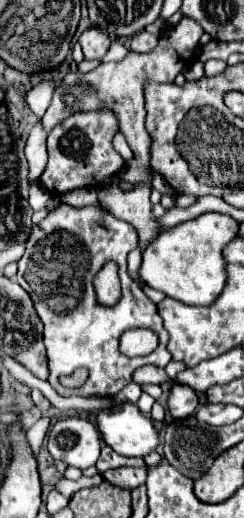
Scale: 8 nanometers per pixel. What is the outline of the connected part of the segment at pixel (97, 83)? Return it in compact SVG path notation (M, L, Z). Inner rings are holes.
M181 18L177 28L169 28L167 34L159 38L159 44L155 50L147 54L135 54L129 52L121 62L109 62L109 64L99 64L93 72L81 74L81 72L71 72L67 74L59 86L55 88L55 96L51 100L51 106L47 108L43 116L43 126L45 130L51 130L57 126L63 118L71 116L73 112L85 112L85 110L97 110L101 106L107 106L115 112L119 118L119 128L125 134L131 150L133 150L133 162L127 162L125 170L121 172L121 178L127 182L151 182L151 168L149 168L149 144L151 138L145 130L145 100L143 100L143 84L145 80L151 82L173 82L175 76L187 68L195 60L195 50L199 48L199 38L203 36L203 28L191 20L191 18Z

